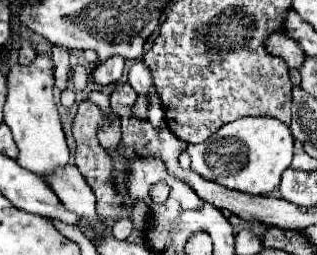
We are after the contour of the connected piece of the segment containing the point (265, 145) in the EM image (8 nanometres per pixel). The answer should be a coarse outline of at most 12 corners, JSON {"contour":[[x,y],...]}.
{"contour":[[242,117],[188,145],[192,171],[268,195],[294,137],[278,119]]}

